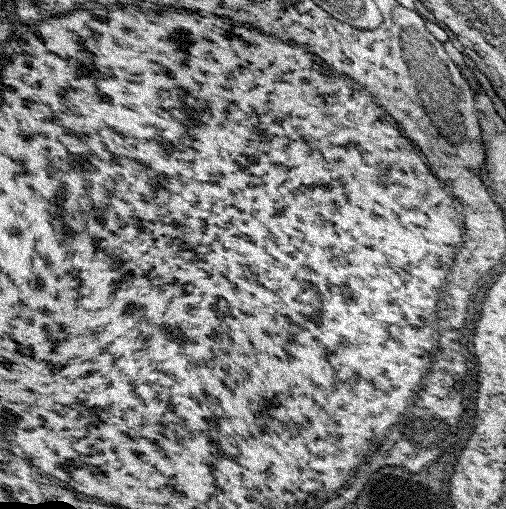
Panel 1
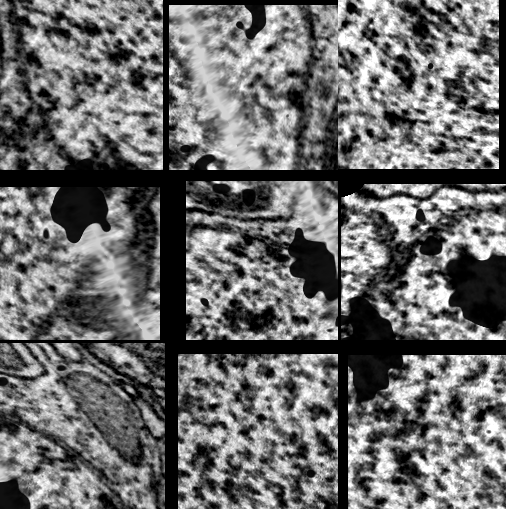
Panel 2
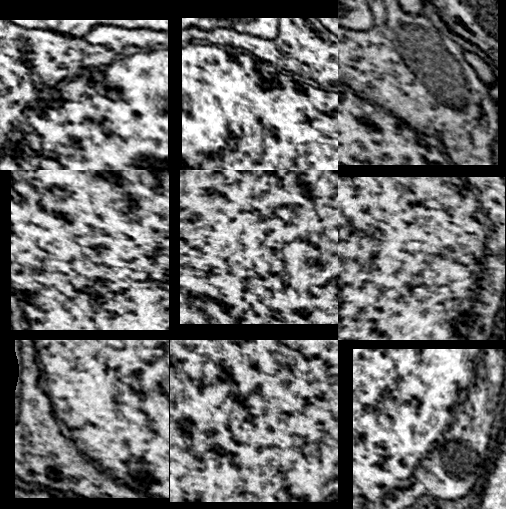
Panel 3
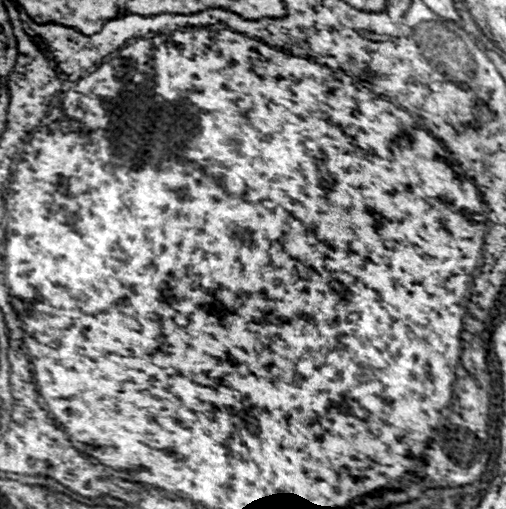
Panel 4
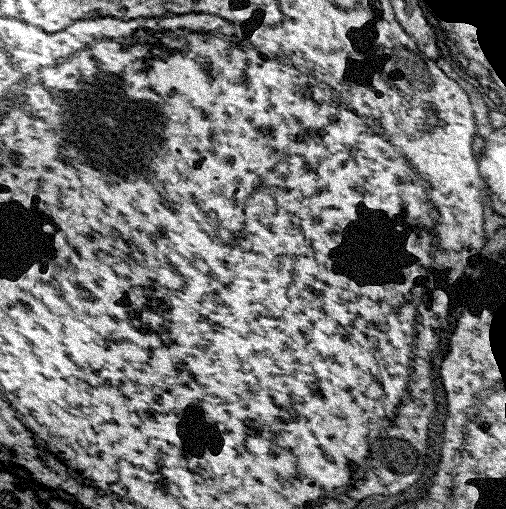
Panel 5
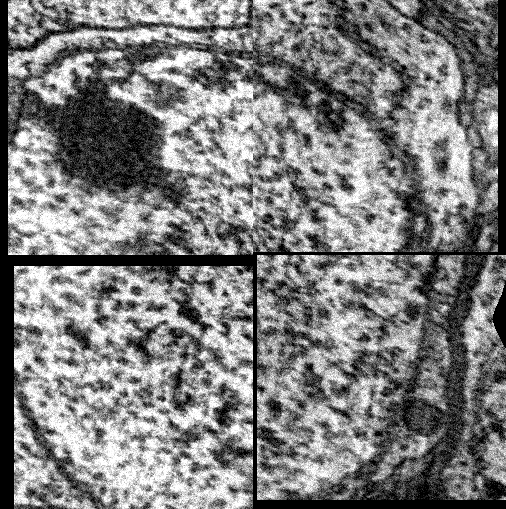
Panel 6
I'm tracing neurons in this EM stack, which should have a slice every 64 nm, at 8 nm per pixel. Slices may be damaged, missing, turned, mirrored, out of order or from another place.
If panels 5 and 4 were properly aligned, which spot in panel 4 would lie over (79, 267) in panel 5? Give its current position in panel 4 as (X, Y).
(135, 282)

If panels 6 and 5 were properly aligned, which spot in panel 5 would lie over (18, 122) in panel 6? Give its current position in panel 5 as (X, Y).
(30, 99)

